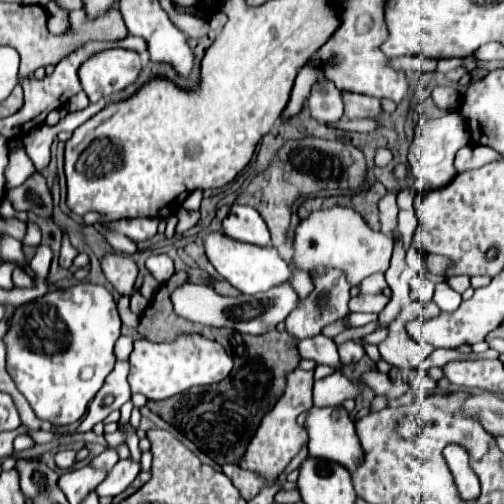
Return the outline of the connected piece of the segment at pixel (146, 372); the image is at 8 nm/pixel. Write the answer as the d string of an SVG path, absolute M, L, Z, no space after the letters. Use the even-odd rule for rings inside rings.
M180 335L174 343L154 343L136 339L130 355L128 383L132 393L142 393L152 401L162 401L185 393L194 386L212 385L224 380L234 367L234 359L226 349L202 335Z

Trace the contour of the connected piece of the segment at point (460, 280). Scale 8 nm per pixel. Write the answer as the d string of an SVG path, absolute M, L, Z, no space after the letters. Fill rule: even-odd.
M466 275L449 277L446 279L446 282L453 290L460 294L470 287L470 277Z

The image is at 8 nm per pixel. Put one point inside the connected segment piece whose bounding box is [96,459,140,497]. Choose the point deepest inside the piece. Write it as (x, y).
(123, 473)

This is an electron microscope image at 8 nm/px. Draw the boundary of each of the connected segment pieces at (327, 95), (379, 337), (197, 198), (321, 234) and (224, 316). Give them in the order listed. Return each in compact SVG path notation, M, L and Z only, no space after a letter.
M318 79L310 91L310 107L316 121L328 123L338 121L344 117L344 103L342 93L334 87L334 83L326 79Z
M378 329L378 331L370 333L370 335L360 337L358 343L360 343L360 345L380 345L386 337L388 337L388 329Z
M196 190L190 193L190 195L184 201L182 207L189 211L195 211L200 208L201 201L203 199L202 190Z
M332 207L324 211L314 211L308 219L300 221L294 231L294 257L292 263L298 269L312 271L316 267L338 267L346 273L352 285L372 273L386 271L392 257L392 239L384 233L372 231L364 219L348 207Z
M186 281L184 285L174 289L170 299L172 299L172 305L174 305L174 313L188 319L188 321L202 323L202 325L208 325L208 327L230 327L230 329L236 329L236 331L248 333L248 335L262 335L262 333L274 329L300 303L296 291L288 283L274 287L266 293L258 293L258 295L224 297L224 295L216 293L210 285Z

